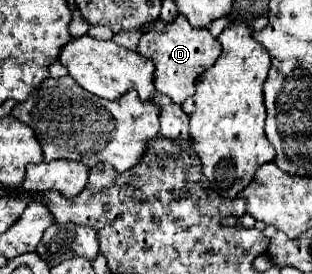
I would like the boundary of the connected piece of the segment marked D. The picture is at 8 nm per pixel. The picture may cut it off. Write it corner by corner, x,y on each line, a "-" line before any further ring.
177,17
175,23
151,23
151,29
141,35
137,53
149,57
155,63
155,87
159,93
171,97
173,103
181,105
187,97
195,93
195,81
197,77
217,61
221,55
219,41
207,31
207,29
195,29
185,21
185,17

